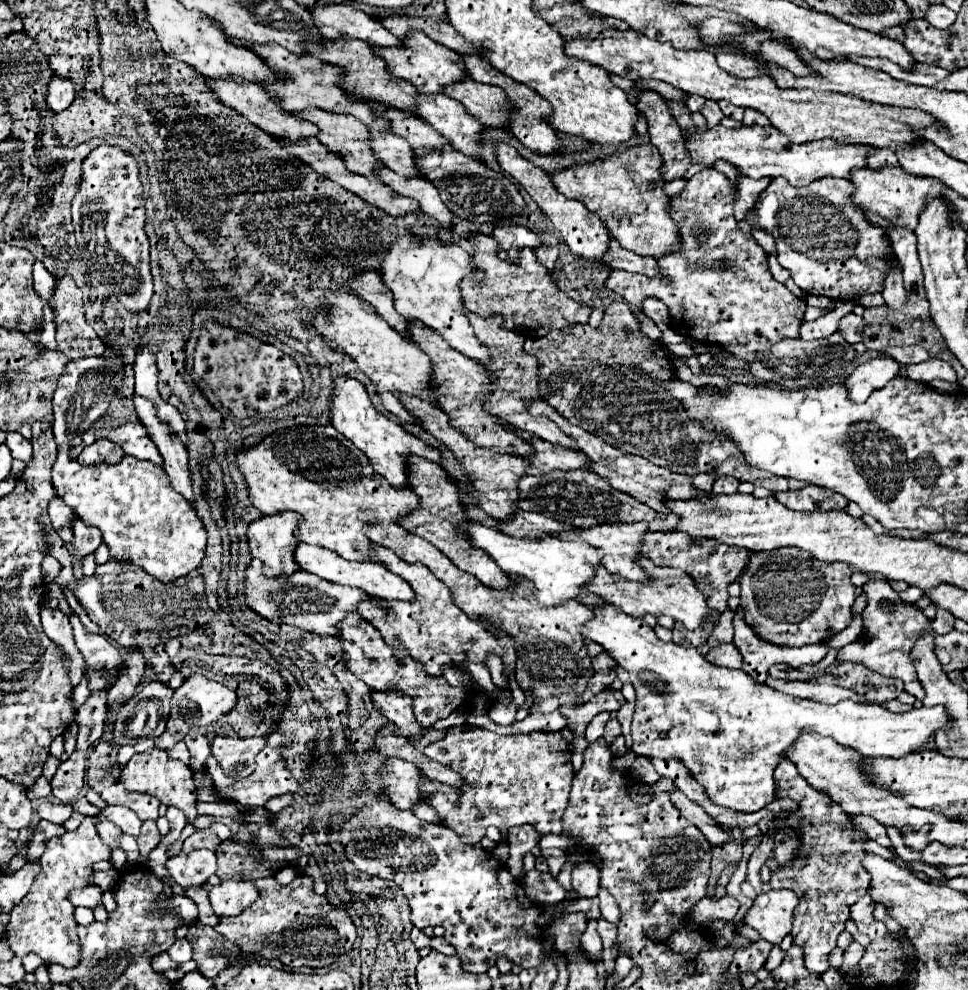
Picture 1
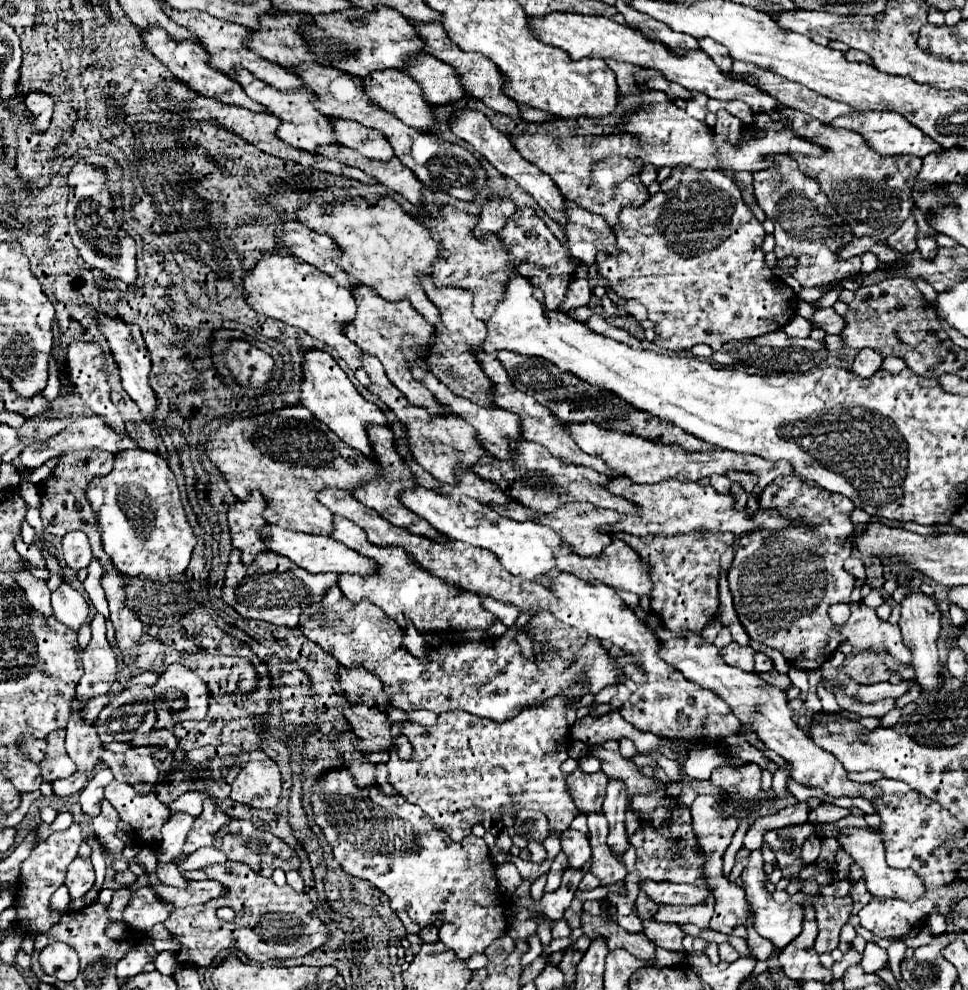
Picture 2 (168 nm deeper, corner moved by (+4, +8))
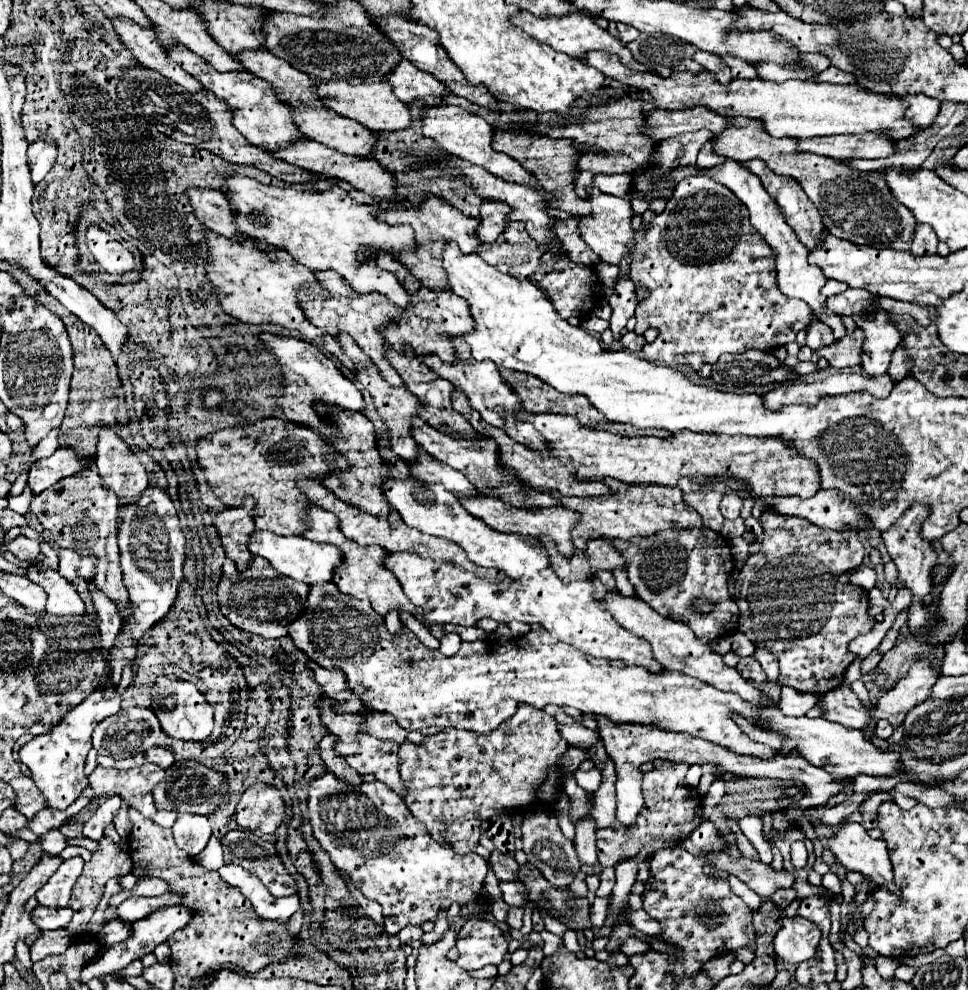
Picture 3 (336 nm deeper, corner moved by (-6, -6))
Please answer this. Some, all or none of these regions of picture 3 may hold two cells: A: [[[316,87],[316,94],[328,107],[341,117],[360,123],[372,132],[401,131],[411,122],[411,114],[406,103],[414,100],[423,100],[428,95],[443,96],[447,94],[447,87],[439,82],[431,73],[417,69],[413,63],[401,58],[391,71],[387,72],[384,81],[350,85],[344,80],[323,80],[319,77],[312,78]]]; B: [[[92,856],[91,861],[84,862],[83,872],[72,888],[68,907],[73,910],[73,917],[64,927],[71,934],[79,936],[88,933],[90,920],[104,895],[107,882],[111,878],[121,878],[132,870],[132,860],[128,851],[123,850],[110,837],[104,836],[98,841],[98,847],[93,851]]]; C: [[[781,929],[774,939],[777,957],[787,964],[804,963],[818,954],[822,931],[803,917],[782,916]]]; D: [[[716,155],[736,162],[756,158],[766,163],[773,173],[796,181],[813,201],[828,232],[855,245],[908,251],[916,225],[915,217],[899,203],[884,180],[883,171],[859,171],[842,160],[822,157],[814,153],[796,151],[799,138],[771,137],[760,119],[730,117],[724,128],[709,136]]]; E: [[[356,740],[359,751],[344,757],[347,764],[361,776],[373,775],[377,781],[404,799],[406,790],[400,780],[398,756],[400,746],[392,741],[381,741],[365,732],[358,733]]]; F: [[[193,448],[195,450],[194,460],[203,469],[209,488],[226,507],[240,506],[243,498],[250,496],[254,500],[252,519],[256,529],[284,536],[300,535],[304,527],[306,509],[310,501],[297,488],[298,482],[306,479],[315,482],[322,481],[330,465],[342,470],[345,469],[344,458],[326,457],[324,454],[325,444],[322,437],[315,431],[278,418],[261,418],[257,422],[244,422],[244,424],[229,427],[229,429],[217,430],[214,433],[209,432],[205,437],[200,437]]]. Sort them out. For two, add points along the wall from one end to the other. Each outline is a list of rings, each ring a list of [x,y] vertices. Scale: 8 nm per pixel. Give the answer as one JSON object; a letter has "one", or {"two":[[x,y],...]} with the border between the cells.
{"A":{"two":[[383,81],[391,89],[394,96],[405,104]]},"B":"one","C":"one","D":"one","E":"one","F":"one"}

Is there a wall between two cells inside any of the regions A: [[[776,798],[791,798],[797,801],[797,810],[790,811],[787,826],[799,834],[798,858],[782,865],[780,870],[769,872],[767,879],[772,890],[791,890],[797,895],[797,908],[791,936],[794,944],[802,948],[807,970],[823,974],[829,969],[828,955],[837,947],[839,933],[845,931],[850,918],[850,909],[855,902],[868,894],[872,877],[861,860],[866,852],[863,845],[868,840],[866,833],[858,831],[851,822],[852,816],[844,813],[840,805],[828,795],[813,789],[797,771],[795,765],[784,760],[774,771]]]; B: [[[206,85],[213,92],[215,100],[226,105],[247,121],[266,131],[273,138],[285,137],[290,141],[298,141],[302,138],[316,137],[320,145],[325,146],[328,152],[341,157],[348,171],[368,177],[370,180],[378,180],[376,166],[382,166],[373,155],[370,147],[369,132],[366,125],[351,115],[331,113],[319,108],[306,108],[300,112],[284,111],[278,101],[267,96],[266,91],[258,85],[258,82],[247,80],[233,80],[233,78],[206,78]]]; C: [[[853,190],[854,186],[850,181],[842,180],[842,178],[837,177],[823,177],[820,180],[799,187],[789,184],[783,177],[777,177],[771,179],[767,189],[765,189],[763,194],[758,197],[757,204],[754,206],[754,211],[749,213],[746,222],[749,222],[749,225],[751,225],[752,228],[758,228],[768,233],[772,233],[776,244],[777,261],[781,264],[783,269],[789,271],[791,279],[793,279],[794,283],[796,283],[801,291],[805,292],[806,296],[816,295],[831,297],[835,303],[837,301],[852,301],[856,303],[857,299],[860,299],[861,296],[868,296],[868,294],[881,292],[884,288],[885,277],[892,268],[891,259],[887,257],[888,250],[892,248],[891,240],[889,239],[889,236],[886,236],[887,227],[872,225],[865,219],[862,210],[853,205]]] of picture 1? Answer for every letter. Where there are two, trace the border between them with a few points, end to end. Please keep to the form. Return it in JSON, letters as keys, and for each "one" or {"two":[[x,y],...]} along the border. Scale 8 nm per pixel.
{"A":"one","B":{"two":[[293,116],[309,120],[313,123],[318,129],[316,136]]},"C":"one"}

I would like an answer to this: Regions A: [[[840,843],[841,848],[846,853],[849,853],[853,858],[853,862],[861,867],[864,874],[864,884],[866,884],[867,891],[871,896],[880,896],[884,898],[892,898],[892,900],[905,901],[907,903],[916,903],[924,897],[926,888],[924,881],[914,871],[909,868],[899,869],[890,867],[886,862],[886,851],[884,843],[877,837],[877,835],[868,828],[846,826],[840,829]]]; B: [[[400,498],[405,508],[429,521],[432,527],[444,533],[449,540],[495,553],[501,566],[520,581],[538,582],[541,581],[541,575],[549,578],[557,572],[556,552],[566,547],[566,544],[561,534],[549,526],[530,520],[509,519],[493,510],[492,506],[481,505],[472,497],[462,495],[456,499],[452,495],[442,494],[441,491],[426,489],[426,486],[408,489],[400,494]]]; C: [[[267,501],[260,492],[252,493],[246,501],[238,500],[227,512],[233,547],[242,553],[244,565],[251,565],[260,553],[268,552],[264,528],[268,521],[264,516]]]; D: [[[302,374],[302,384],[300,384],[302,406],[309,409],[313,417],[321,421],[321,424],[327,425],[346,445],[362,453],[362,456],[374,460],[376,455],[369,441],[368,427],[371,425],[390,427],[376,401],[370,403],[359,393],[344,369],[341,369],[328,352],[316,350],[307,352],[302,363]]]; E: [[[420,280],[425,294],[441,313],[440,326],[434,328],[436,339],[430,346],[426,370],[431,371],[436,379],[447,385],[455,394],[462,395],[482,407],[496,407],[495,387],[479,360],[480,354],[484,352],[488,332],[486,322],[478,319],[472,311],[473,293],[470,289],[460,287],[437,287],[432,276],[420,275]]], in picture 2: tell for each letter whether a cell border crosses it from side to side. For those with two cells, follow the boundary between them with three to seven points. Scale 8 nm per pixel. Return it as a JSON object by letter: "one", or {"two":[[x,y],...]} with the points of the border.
{"A":"one","B":"one","C":"one","D":"one","E":"one"}

